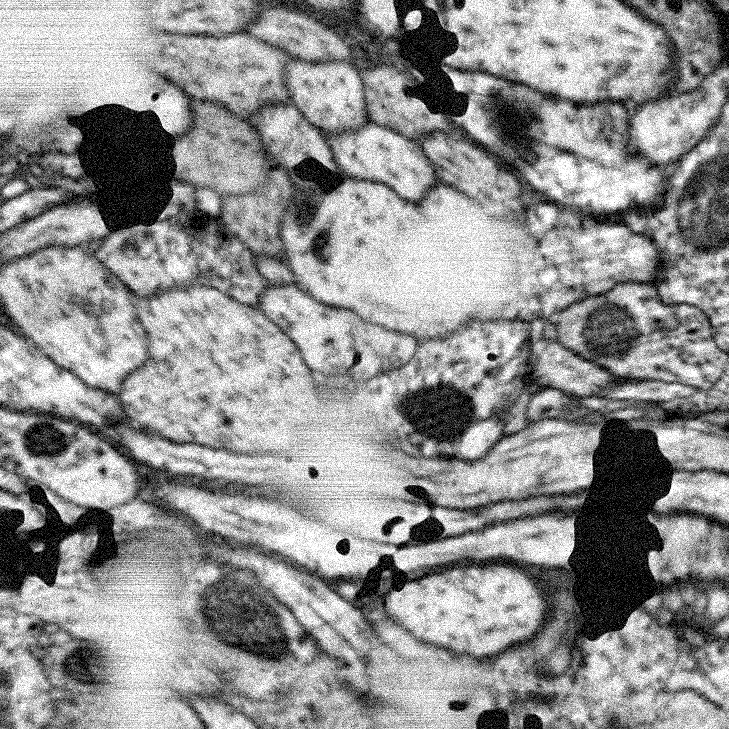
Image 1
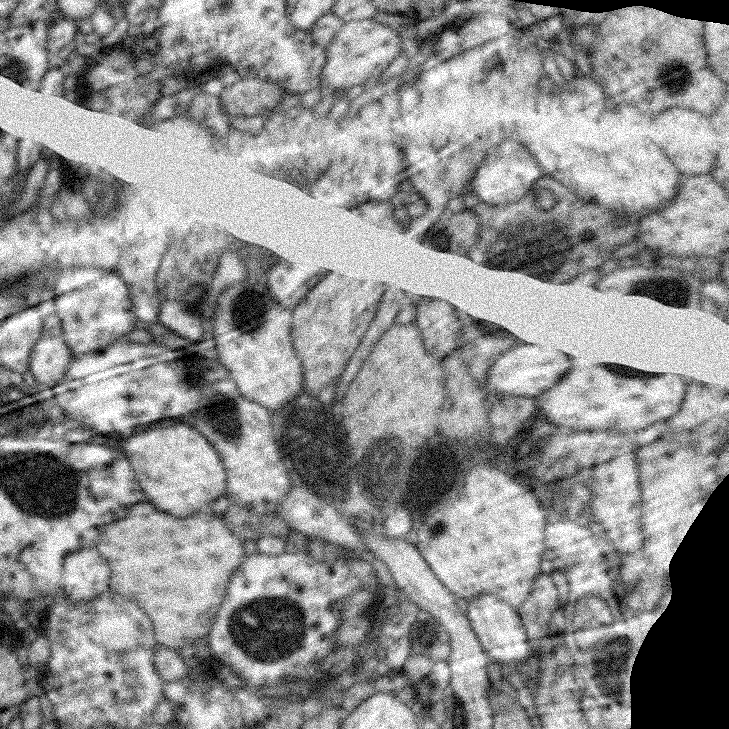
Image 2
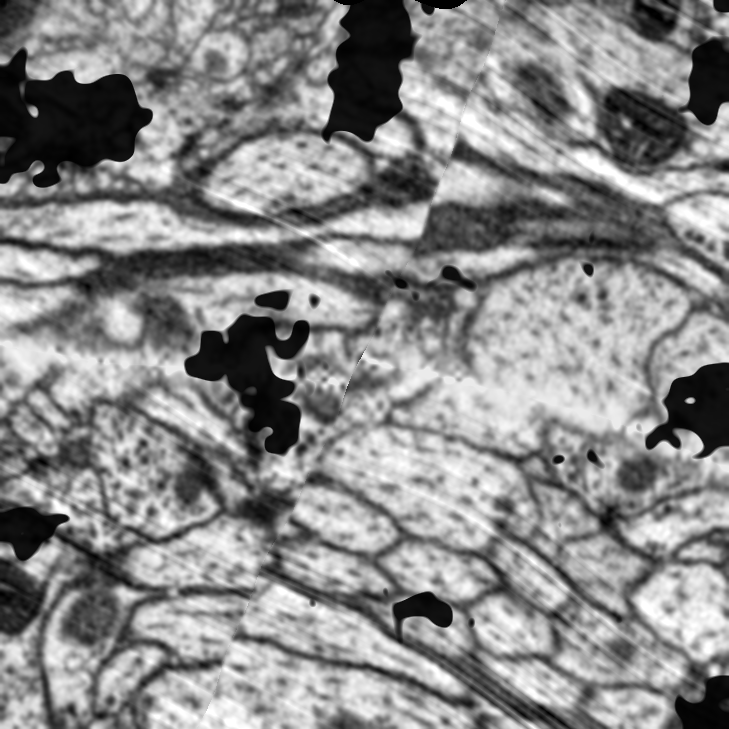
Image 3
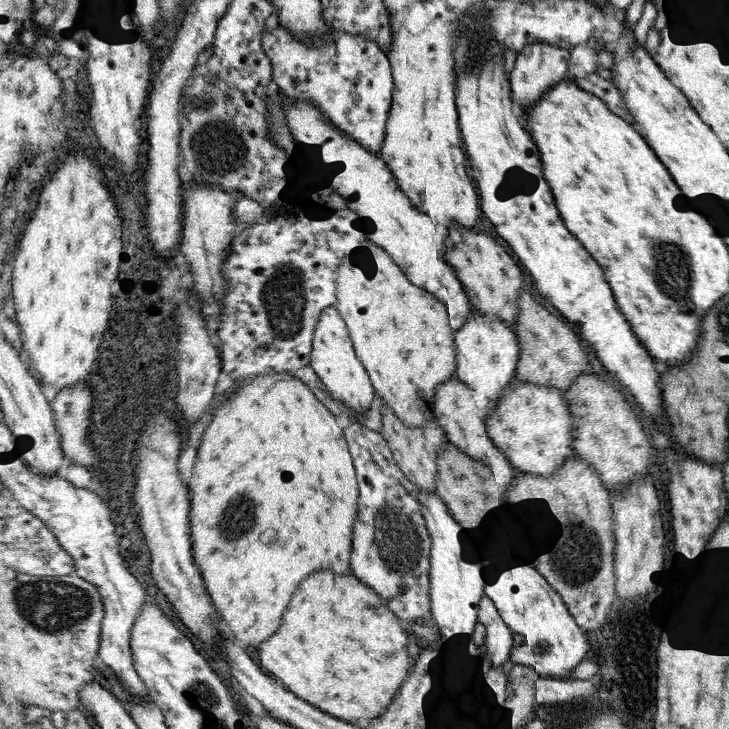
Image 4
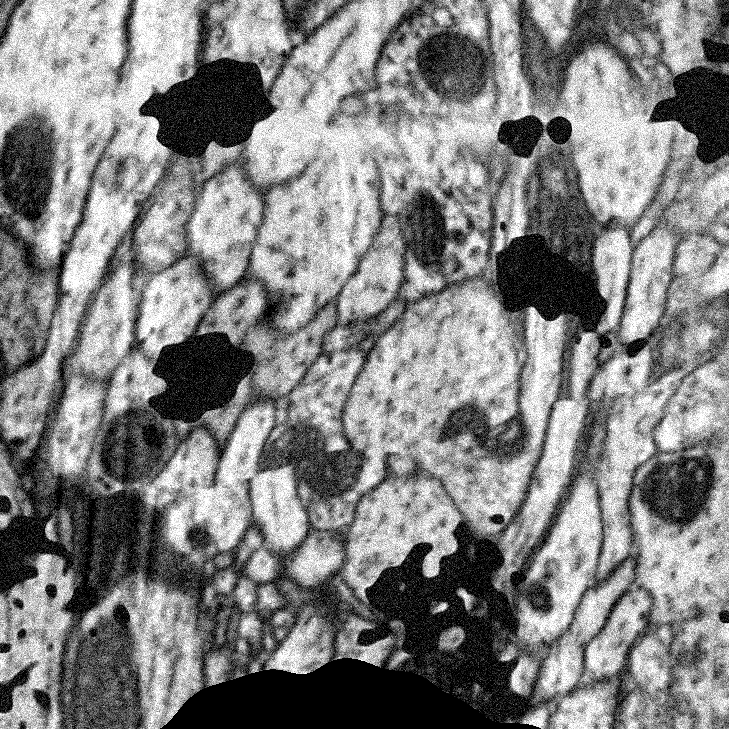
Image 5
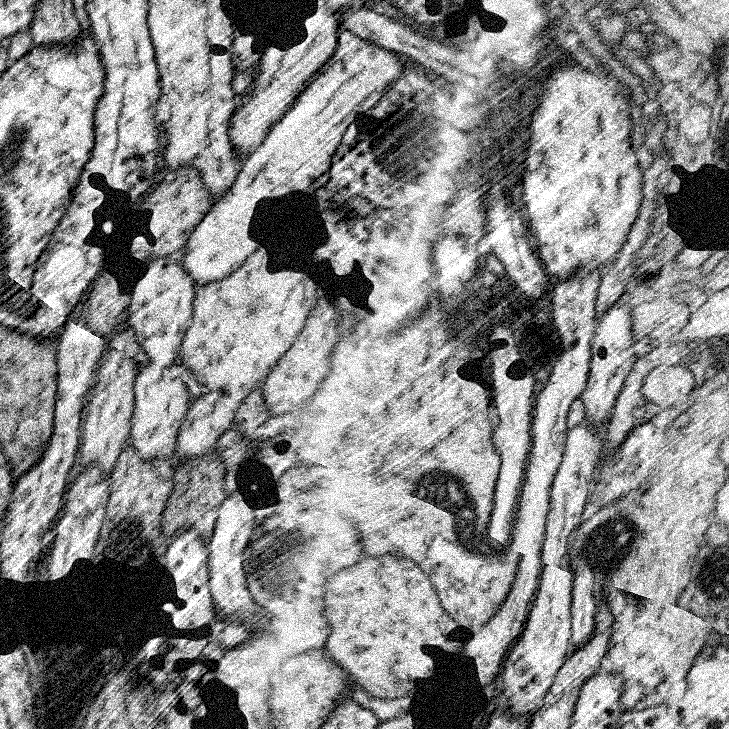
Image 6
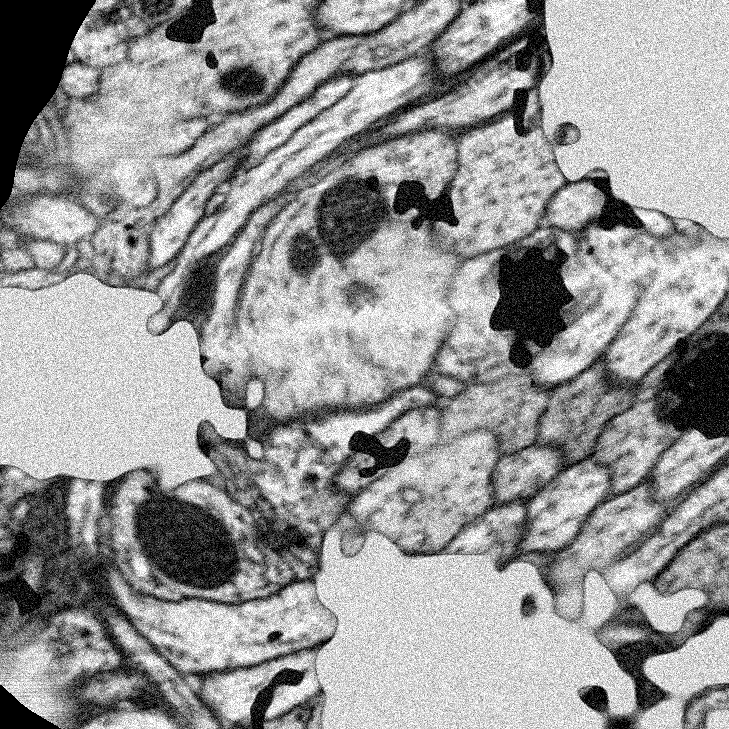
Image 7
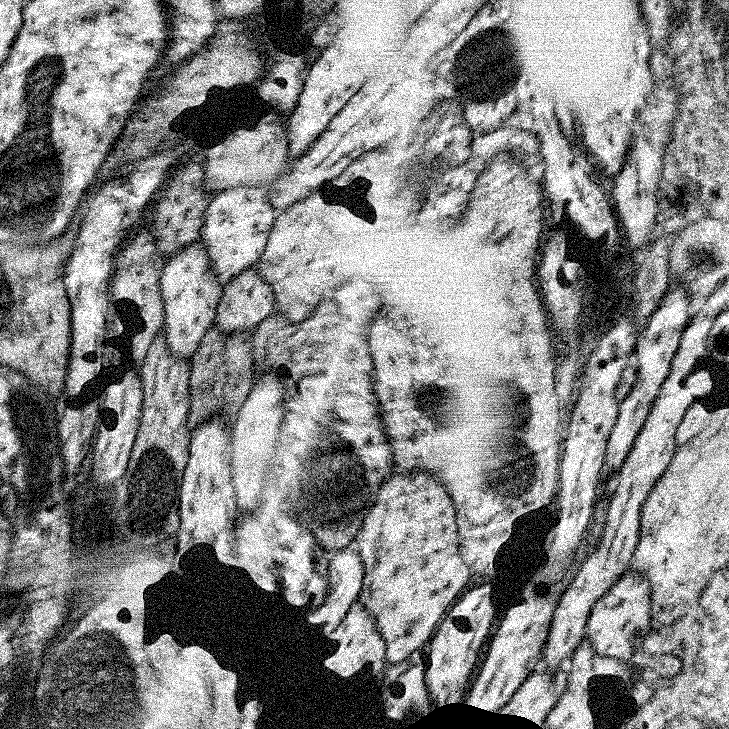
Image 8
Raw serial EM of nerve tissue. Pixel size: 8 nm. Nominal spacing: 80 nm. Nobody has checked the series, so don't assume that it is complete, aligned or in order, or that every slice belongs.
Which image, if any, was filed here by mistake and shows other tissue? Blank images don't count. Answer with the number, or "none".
2

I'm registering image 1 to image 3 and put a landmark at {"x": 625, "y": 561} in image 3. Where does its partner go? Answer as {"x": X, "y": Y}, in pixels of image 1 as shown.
{"x": 207, "y": 169}

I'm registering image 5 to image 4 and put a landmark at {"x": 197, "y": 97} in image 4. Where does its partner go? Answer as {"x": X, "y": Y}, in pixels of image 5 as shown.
{"x": 473, "y": 21}

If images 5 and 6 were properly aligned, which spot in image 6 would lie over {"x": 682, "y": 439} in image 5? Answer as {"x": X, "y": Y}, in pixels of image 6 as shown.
{"x": 612, "y": 499}

